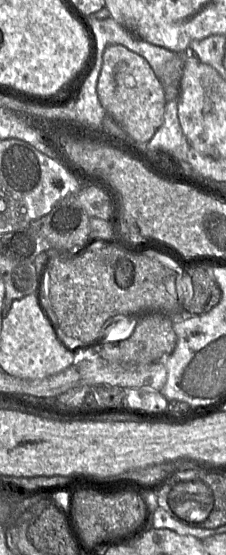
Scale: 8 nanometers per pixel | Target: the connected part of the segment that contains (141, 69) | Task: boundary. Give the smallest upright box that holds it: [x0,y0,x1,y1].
[97,45,167,144]

